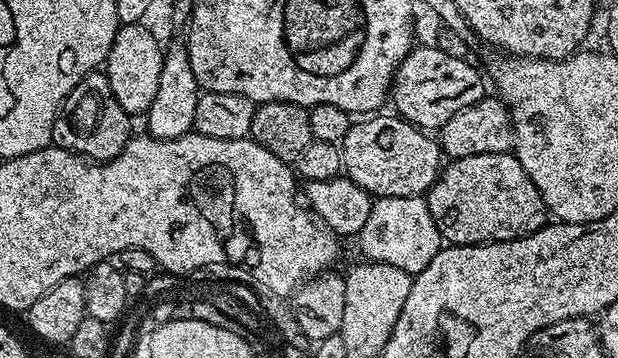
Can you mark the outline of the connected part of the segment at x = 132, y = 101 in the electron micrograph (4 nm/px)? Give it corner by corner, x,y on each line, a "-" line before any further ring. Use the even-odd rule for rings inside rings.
143,22
121,25
114,33
114,45
110,45
110,53
106,60
110,89
114,89
114,97
118,97
118,105
122,105
124,112
133,117
147,116
150,105
154,105
165,52
162,43
160,47
159,41
156,40
155,33
144,26

